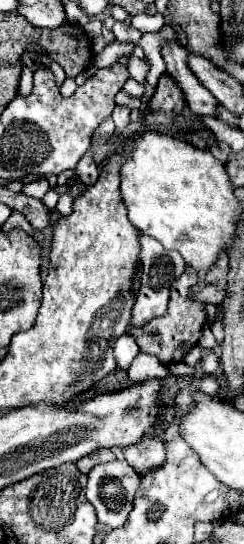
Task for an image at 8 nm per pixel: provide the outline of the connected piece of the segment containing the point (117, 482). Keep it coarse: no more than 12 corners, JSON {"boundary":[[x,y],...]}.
{"boundary":[[113,460],[89,472],[87,500],[107,528],[127,522],[139,474]]}

